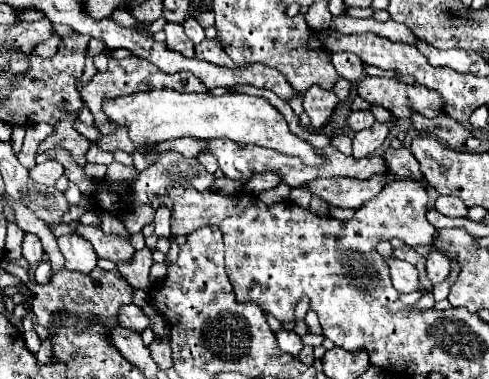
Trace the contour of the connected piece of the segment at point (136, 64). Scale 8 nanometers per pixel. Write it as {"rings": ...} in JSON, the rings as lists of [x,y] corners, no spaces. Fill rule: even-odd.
{"rings":[[[127,57],[127,59],[109,59],[109,69],[103,73],[95,73],[91,83],[87,83],[81,89],[81,99],[87,103],[91,109],[95,123],[107,123],[107,117],[103,117],[103,97],[121,97],[121,95],[133,95],[139,91],[151,91],[151,89],[173,89],[179,93],[209,93],[209,89],[193,75],[187,71],[179,73],[163,73],[159,67],[151,65],[151,61],[143,61],[141,57]]]}

